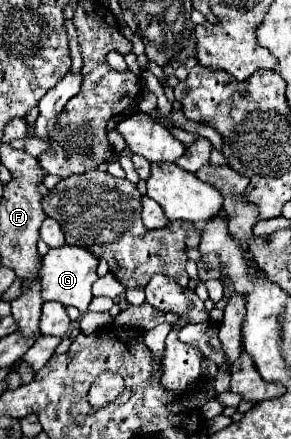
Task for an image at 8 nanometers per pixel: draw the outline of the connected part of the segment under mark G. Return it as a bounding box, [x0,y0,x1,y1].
[40,244,98,312]

